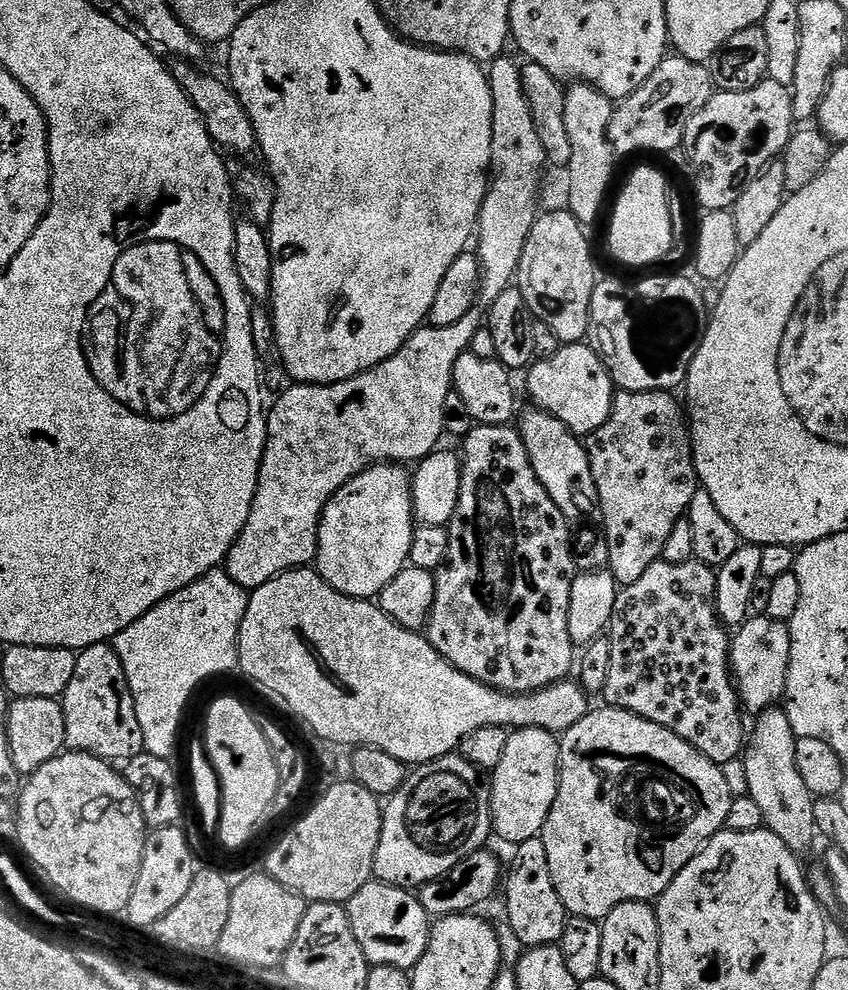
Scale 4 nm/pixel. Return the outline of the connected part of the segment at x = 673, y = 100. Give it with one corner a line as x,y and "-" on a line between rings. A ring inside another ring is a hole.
675,54
665,56
658,70
654,70
654,74
646,78
644,85
634,90
634,94
630,94
625,100
619,101
612,109
608,137
617,157
632,156
635,152
672,152
675,148
677,151
684,143
690,118
694,118
694,114
698,114
698,110
702,110
702,106
710,102
713,94
712,69
708,64
690,62
684,56

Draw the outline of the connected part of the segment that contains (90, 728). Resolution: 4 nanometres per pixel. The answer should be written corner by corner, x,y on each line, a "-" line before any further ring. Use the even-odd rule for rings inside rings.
111,643
95,644
77,655
74,678
70,678
70,686
66,686
62,703
66,718
64,743
71,751
85,752
109,762
127,762
145,752
142,726
138,726
138,714
134,710
134,698
126,682
126,670
122,670
122,662

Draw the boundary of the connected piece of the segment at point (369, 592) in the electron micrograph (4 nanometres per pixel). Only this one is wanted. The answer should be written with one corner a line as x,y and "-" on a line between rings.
375,464
350,478
324,508
315,571
334,591
355,600
372,600
398,578
403,568
409,567
413,531
409,469
398,464

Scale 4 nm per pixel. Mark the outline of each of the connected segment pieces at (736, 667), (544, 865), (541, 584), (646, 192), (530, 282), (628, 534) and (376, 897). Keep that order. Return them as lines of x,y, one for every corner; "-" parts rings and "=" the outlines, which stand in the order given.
749,615
743,624
739,625
740,632
731,637
730,659
732,661
732,679
736,685
736,693
740,695
740,703
752,714
759,714
767,708
779,705
783,701
786,690
786,674
790,666
790,630
783,620
775,620
768,615
=
535,836
515,845
513,852
516,853
512,856
512,865
509,868
507,865
506,879
502,884
504,908
508,911
506,921
525,949
559,945
570,917
562,906
562,898
558,898
558,890
554,890
554,878
550,878
550,858
546,854
544,841
540,836
=
476,424
470,430
470,434
463,437
462,444
464,444
460,465
462,486
458,494
458,506
454,510
454,518
446,525
449,546
440,567
434,572
436,593
434,594
434,606
428,613
426,635
434,646
434,650
438,654
442,654
442,658
446,658
446,662
450,662
450,666
462,670
462,674
482,682
487,688
494,688
497,692
517,694
536,692
539,688
548,688
560,680
569,679
574,668
574,658
572,662
574,645
568,629
570,590
572,589
572,577
576,572
574,536
571,531
568,533
570,521
562,514
562,510
558,510
558,506
554,506
554,498
550,498
550,494
546,494
542,482
538,482
532,469
532,463
528,461
522,438
515,427
507,424
502,426
=
636,168
628,176
624,189
616,196
612,221
608,224
608,248
620,264
644,268
656,264
674,247
670,230
670,206
666,206
668,180
656,168
=
567,210
561,212
541,211
530,230
530,238
526,238
526,246
522,250
522,262
516,271
515,283
522,298
526,298
526,306
530,306
533,317
539,323
550,326
554,334
558,334
561,345
578,344
587,337
590,322
590,302
598,283
596,264
592,261
592,248
588,245
585,225
580,224
=
617,391
612,397
610,418
586,440
590,470
600,499
598,516
604,519
602,531
610,546
610,571
620,586
638,582
652,563
661,559
671,531
686,516
690,498
694,498
698,487
690,425
681,401
679,404
672,396
675,395
671,391
=
373,878
346,901
350,926
358,946
368,959
369,965
394,966
411,970
416,967
422,954
426,954
430,917
428,911
420,905
419,895
407,888
395,888
381,884

